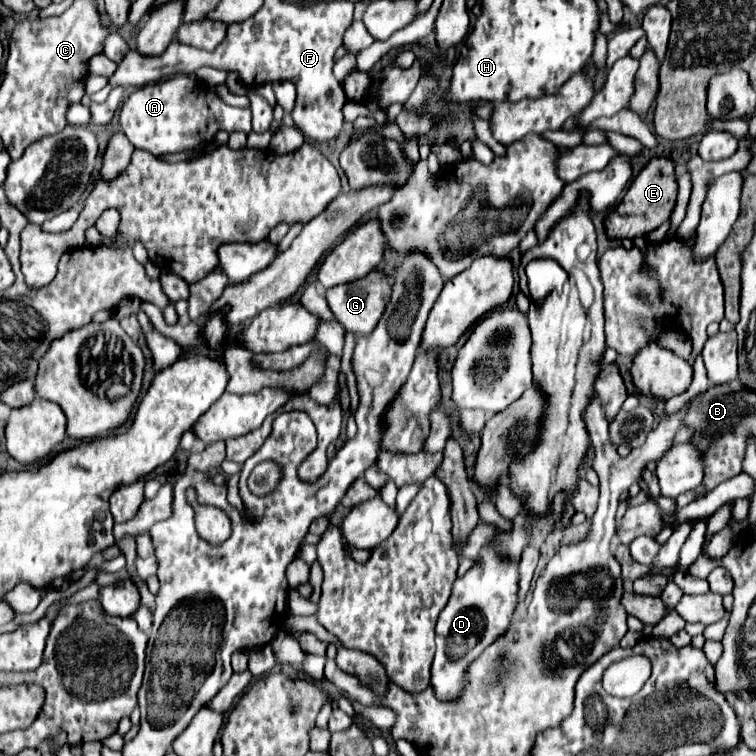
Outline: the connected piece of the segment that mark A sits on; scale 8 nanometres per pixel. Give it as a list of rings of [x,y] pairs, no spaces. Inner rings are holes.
[[[175,76],[133,90],[121,106],[119,126],[135,148],[159,156],[159,154],[175,154],[193,148],[197,144],[211,142],[215,132],[221,128],[227,132],[243,130],[245,134],[249,134],[251,112],[249,108],[233,108],[223,104],[213,96],[213,92],[201,88],[199,82],[193,80],[191,76]]]

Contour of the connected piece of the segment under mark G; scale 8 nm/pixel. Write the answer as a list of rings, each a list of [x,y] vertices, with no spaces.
[[[377,270],[369,272],[365,278],[359,278],[359,280],[349,282],[349,284],[333,286],[333,288],[329,288],[325,292],[327,304],[329,304],[331,312],[335,314],[337,322],[345,330],[349,330],[349,332],[353,332],[357,336],[365,336],[365,334],[369,334],[375,328],[375,324],[379,322],[379,316],[383,314],[383,308],[387,304],[387,296],[389,294],[391,294],[391,286],[389,286],[387,278],[381,272],[377,272]]]

